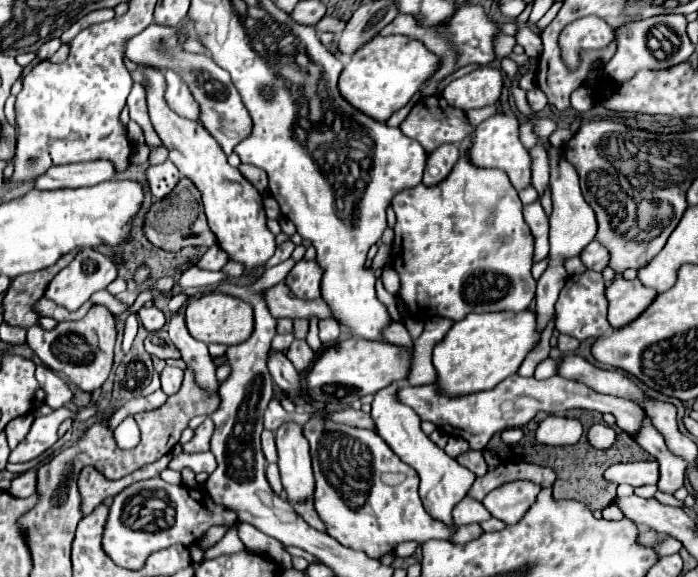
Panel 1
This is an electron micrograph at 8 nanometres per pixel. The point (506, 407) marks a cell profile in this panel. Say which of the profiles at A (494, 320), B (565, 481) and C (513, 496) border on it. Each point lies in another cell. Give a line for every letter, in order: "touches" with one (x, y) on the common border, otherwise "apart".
A: touches (474, 391)
B: touches (624, 431)
C: apart

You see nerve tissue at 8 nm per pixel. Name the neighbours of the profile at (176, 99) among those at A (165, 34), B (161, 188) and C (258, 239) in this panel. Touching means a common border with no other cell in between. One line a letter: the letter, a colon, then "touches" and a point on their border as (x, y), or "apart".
A: touches (188, 88)
B: apart
C: touches (169, 106)

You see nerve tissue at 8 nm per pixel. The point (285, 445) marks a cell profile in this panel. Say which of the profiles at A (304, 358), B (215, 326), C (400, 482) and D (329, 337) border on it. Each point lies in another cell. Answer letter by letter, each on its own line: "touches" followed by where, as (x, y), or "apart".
A: apart
B: apart
C: touches (310, 459)
D: apart

